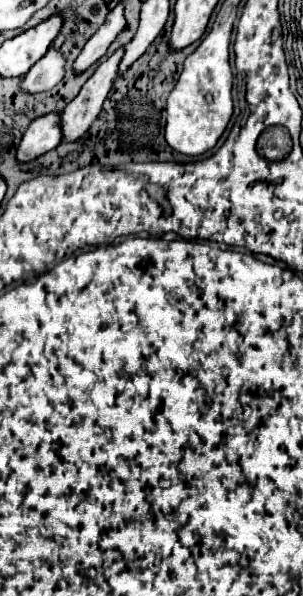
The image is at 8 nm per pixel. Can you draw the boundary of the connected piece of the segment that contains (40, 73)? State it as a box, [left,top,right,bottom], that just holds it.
[20,49,64,93]

